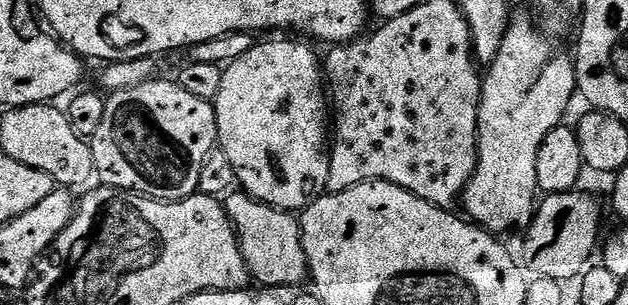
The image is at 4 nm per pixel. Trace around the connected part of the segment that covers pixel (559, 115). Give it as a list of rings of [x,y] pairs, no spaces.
[[[518,16],[508,23],[501,50],[497,50],[482,77],[483,93],[479,99],[479,157],[475,173],[461,197],[461,208],[464,208],[462,211],[480,228],[492,234],[507,232],[518,224],[523,226],[530,221],[537,207],[539,192],[537,150],[541,150],[545,134],[564,123],[563,115],[566,114],[571,99],[576,99],[577,96],[574,59],[568,53],[566,56],[565,53],[558,52],[532,17],[531,21],[527,16]]]

